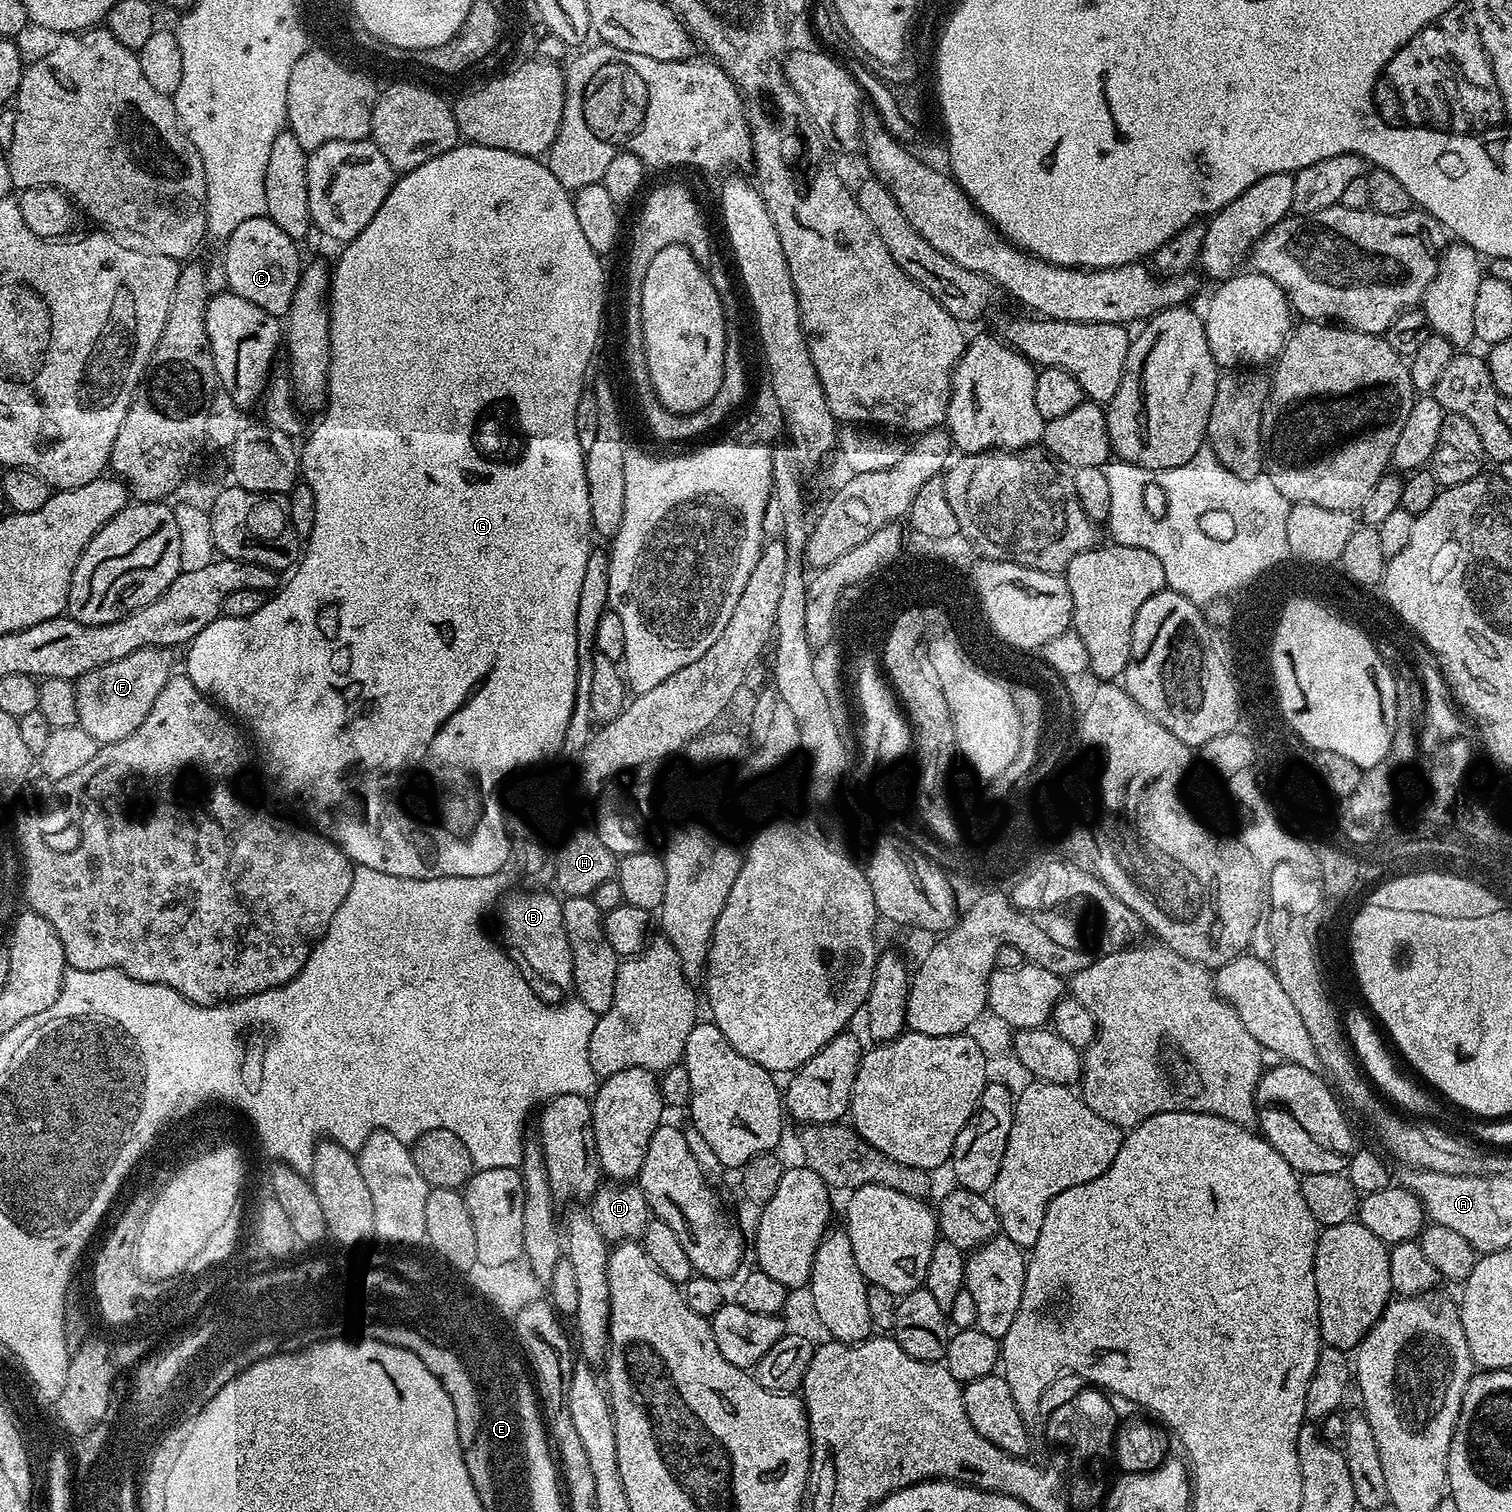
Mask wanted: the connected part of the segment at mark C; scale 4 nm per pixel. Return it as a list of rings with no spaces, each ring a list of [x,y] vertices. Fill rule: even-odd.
[[[267,215],[250,218],[242,222],[234,234],[226,237],[224,248],[224,273],[228,279],[228,288],[238,293],[246,302],[262,306],[266,314],[277,318],[287,317],[290,302],[294,300],[294,290],[300,281],[302,259],[297,241],[292,240]]]

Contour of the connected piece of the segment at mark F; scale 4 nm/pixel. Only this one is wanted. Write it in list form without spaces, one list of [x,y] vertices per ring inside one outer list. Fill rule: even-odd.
[[[143,648],[118,662],[82,674],[76,685],[76,719],[78,726],[96,740],[97,745],[113,744],[138,730],[154,706],[154,698],[166,686],[170,669],[163,651]]]

